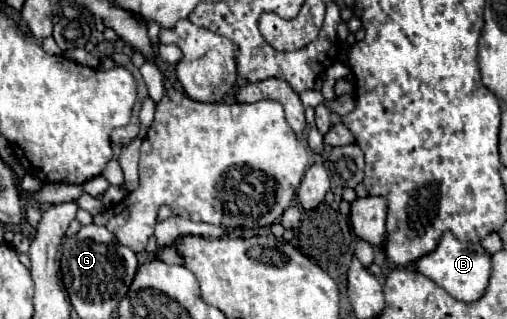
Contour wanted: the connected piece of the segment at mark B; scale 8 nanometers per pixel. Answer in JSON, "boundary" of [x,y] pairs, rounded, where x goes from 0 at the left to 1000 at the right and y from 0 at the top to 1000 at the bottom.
{"boundary":[[[876,727],[860,777],[840,803],[824,809],[817,834],[824,853],[852,871],[864,897],[884,909],[884,922],[911,947],[935,947],[939,934],[947,934],[966,871],[966,803],[955,796],[955,777],[939,759],[907,759],[892,740],[892,727]]]}

